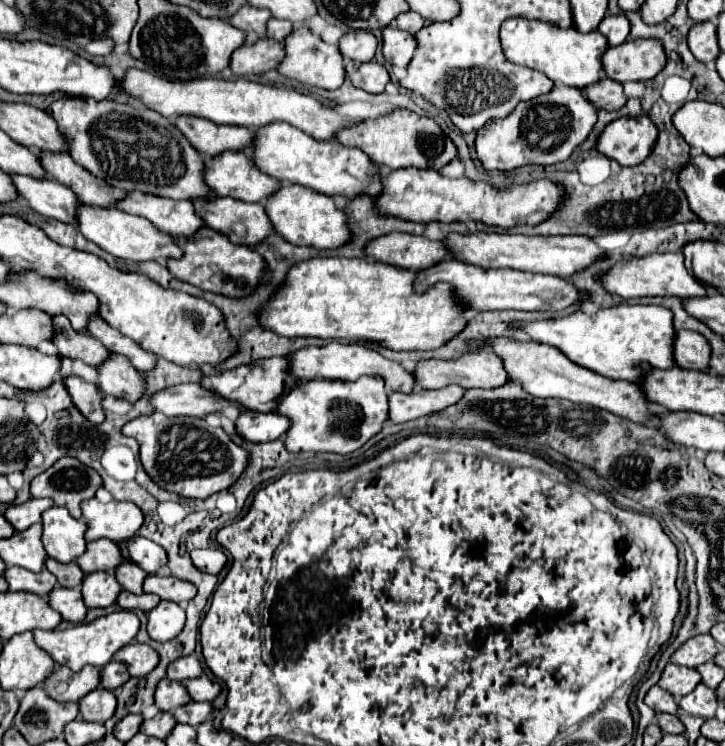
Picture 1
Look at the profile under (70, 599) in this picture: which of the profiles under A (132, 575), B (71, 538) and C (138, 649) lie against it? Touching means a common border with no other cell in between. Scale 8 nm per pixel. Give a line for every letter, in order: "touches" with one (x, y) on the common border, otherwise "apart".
A: apart
B: apart
C: apart

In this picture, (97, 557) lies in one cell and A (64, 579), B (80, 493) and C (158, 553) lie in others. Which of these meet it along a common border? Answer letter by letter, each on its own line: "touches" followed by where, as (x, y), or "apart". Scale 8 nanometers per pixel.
A: touches (79, 567)
B: apart
C: touches (119, 549)

